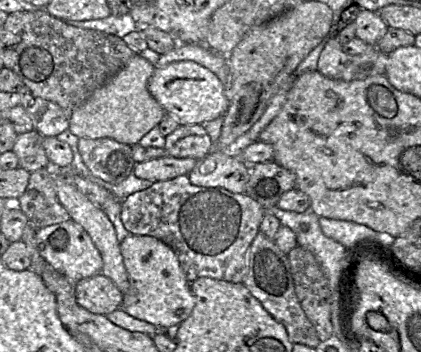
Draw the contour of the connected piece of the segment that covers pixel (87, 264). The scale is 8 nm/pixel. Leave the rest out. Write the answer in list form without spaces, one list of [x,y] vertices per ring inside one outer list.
[[[73,220],[36,230],[36,245],[41,257],[72,283],[101,273],[103,261],[89,234]]]

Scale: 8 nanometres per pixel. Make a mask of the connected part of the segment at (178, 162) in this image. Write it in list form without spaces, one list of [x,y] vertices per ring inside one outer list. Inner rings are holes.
[[[169,155],[135,163],[133,173],[140,179],[152,182],[165,181],[188,175],[197,164],[194,158],[175,158]]]

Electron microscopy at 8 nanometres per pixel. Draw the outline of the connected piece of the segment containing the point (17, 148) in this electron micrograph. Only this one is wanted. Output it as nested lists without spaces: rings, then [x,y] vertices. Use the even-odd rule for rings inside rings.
[[[35,130],[17,136],[12,151],[18,158],[19,167],[30,173],[50,167],[49,159],[42,146],[42,138],[43,136]]]

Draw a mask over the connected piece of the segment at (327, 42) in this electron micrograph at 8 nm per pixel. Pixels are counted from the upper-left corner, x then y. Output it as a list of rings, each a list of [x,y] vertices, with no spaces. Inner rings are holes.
[[[332,34],[324,39],[316,70],[330,79],[350,82],[384,75],[387,59],[388,55],[377,48],[363,55],[348,55],[343,51],[339,35]]]

